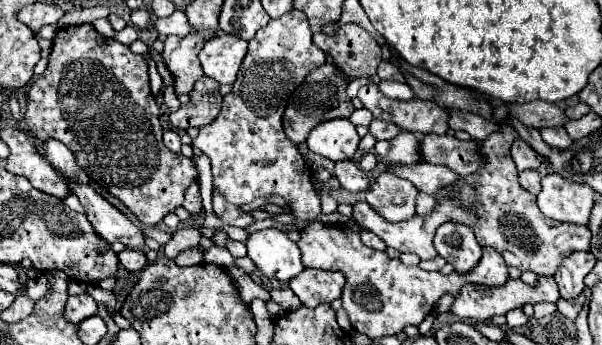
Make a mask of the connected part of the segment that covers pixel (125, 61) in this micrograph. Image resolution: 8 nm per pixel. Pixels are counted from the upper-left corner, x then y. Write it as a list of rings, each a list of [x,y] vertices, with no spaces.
[[[80,24],[80,26],[68,26],[68,28],[60,28],[52,40],[52,52],[48,56],[48,68],[42,76],[38,76],[30,88],[28,88],[28,94],[26,94],[26,112],[24,112],[24,122],[28,124],[28,128],[40,138],[40,140],[48,140],[50,136],[60,140],[62,144],[66,144],[74,154],[76,154],[76,160],[78,160],[78,166],[84,168],[88,172],[88,176],[98,182],[104,190],[108,190],[110,194],[118,194],[118,200],[122,204],[126,204],[130,208],[130,212],[144,224],[160,224],[162,218],[168,214],[168,212],[174,212],[176,206],[182,204],[184,200],[184,190],[196,180],[198,176],[198,170],[194,166],[194,162],[190,158],[184,158],[180,160],[180,154],[174,154],[170,152],[164,142],[162,142],[162,126],[160,126],[160,120],[158,120],[158,104],[156,100],[152,98],[150,94],[150,82],[148,82],[148,64],[144,62],[142,56],[138,54],[132,54],[128,46],[116,42],[114,38],[104,38],[102,34],[98,34],[94,30],[92,24]]]

